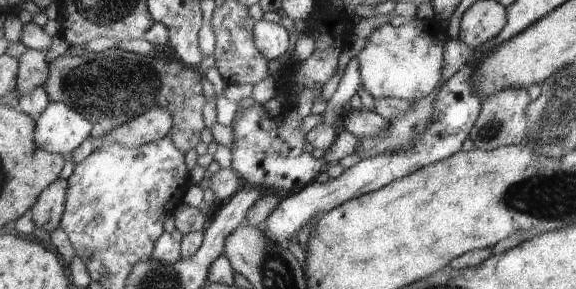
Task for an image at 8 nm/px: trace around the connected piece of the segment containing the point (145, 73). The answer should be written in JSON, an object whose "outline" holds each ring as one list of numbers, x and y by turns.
{"outline":[[110,48,80,56,66,53,49,62,50,74,42,85,51,102,61,102,86,116,93,124,92,135,99,141,111,130,138,118,153,108,166,109,174,119,171,138,179,150,195,149,203,131,201,75,197,69,169,54,143,56]]}

